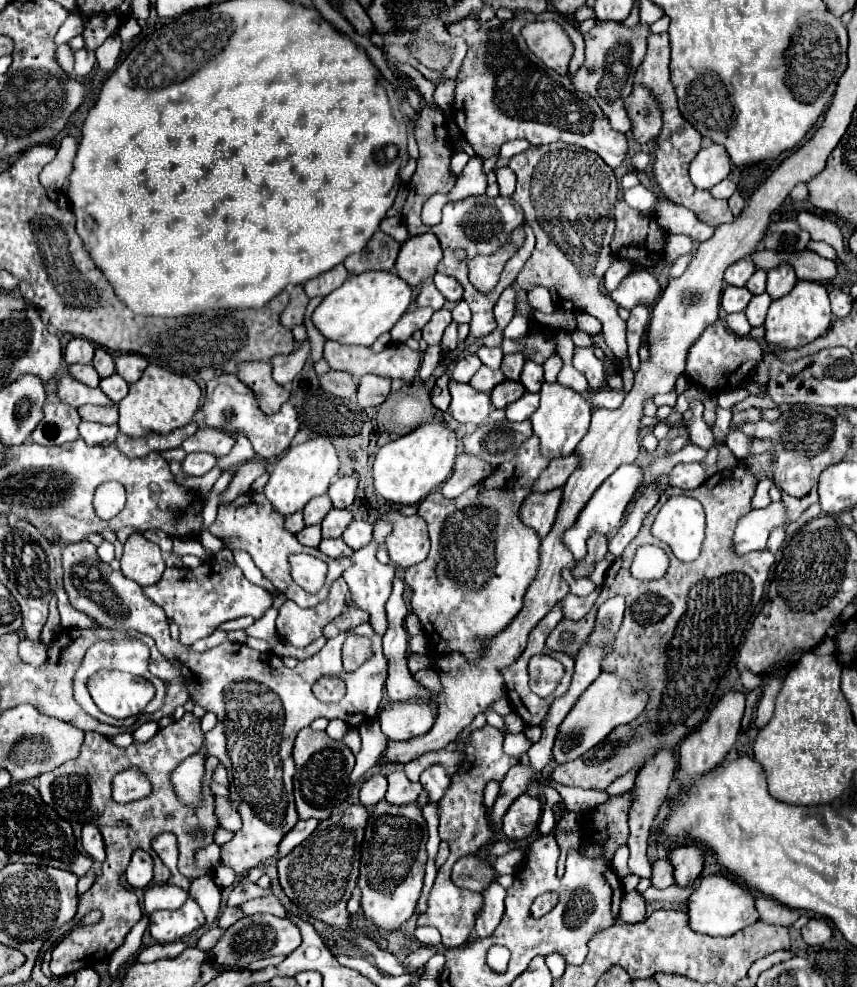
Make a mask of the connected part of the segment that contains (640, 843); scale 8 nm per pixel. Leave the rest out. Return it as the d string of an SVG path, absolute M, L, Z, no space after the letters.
M660 748L654 756L648 758L648 762L640 768L638 772L638 778L636 778L636 784L634 788L630 790L630 796L632 796L632 804L630 804L630 810L628 810L628 824L630 824L630 836L628 836L628 842L626 846L630 848L630 860L628 860L628 866L630 866L630 874L636 874L636 876L642 876L642 878L650 878L650 872L652 872L652 866L648 864L648 858L646 858L646 842L648 842L648 836L650 836L650 828L652 828L652 820L660 808L660 804L664 802L666 798L666 792L668 792L668 786L672 782L672 776L674 776L674 768L676 768L676 758L670 750L666 748Z

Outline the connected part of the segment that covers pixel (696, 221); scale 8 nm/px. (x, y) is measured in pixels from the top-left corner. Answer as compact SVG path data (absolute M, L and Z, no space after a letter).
M662 198L660 208L656 212L658 224L670 232L670 234L688 234L692 238L696 238L698 242L702 242L704 238L708 238L714 228L710 228L708 224L704 224L694 212L690 212L684 206L678 206L666 198Z

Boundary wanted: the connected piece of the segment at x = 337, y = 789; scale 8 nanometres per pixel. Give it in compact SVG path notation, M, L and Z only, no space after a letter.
M310 726L302 728L294 742L294 760L296 760L296 774L294 774L294 798L296 798L296 812L302 820L318 818L324 820L330 812L342 804L348 796L348 776L354 768L354 754L342 742L330 738L326 732L316 732Z

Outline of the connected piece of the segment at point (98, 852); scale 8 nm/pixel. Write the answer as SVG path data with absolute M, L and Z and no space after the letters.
M92 822L84 824L84 828L82 828L82 846L90 854L92 860L104 862L104 858L106 858L104 840L102 840L102 834L100 834L96 824L92 824Z

